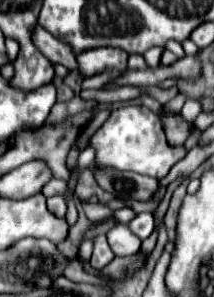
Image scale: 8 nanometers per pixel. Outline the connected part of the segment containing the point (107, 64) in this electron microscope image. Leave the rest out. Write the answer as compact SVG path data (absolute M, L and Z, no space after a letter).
M91 48L91 50L83 50L77 60L79 60L79 72L87 78L93 74L103 72L105 68L117 68L117 70L125 70L127 68L127 52L121 48Z

